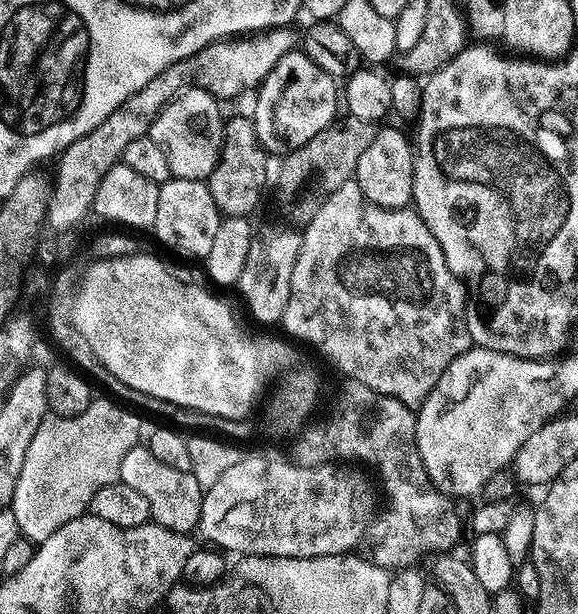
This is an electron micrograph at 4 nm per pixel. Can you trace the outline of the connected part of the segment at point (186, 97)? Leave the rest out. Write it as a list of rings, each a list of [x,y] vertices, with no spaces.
[[[187,89],[167,103],[151,123],[147,136],[155,139],[159,151],[163,151],[170,177],[205,181],[213,174],[225,138],[223,116],[217,105],[220,105],[218,98],[206,89]]]

